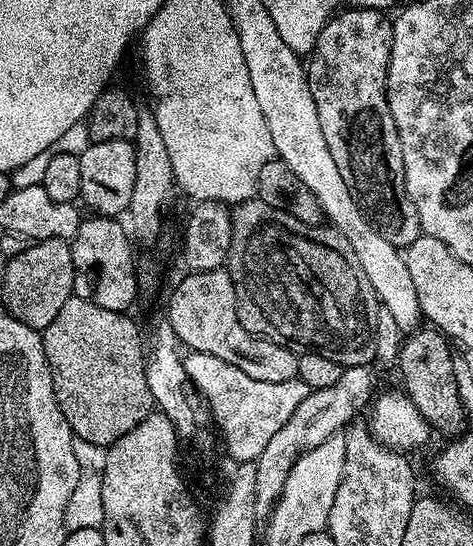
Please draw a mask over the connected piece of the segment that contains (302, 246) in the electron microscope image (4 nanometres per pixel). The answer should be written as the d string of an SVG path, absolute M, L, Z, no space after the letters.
M259 197L246 199L243 203L235 204L231 208L231 213L232 232L230 233L230 249L228 250L226 270L228 276L232 278L238 317L242 321L244 328L252 335L260 335L262 338L274 341L283 347L317 351L318 353L322 353L322 357L330 357L330 361L338 361L344 368L353 367L354 365L371 364L376 353L374 325L378 300L374 289L370 285L370 277L366 277L366 273L362 273L362 265L358 265L358 257L354 257L354 249L350 249L350 245L346 241L344 234L337 231L331 225L321 225L318 227L306 225L302 221L298 221L298 217L290 217L290 213L281 211L280 208L270 205L266 201L262 201Z

